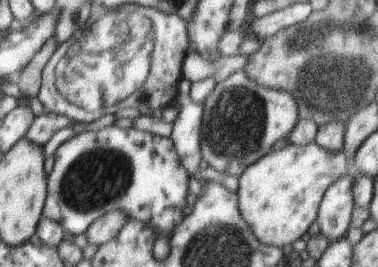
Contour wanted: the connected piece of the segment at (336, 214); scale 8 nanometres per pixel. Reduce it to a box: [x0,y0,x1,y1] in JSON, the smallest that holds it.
[315,174,355,243]

